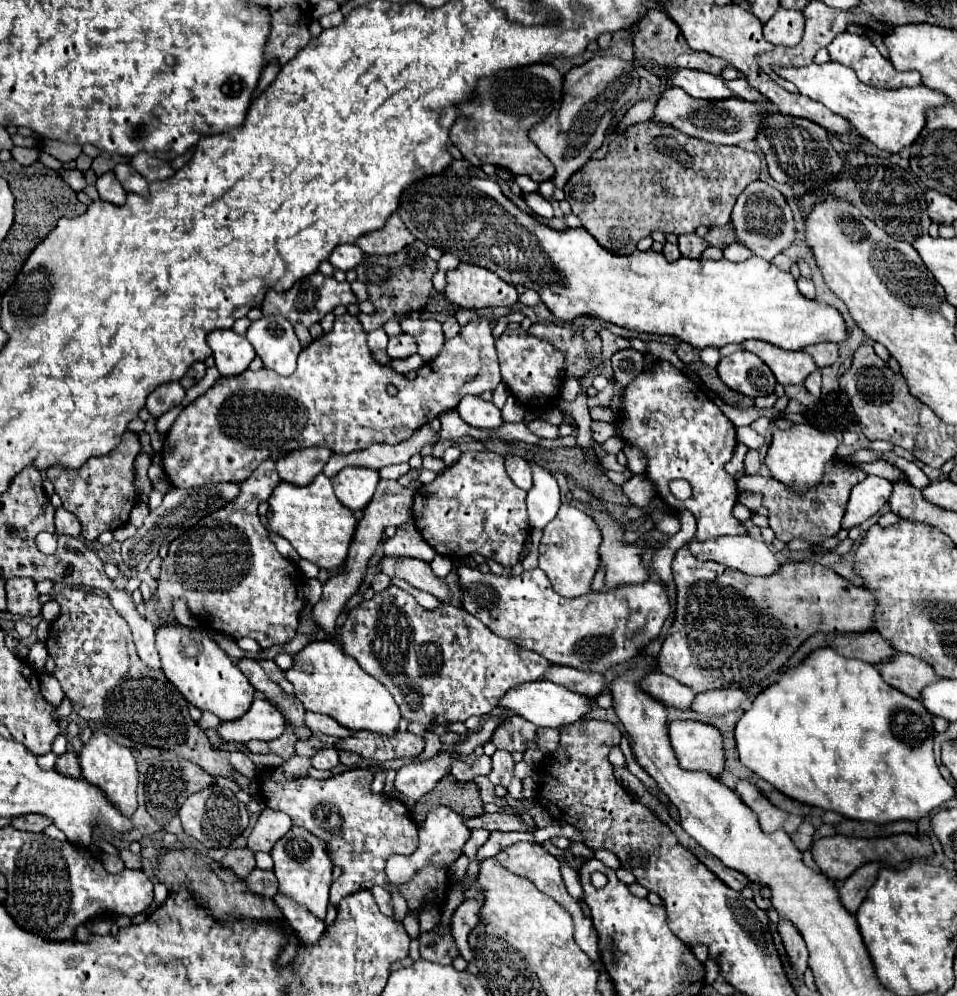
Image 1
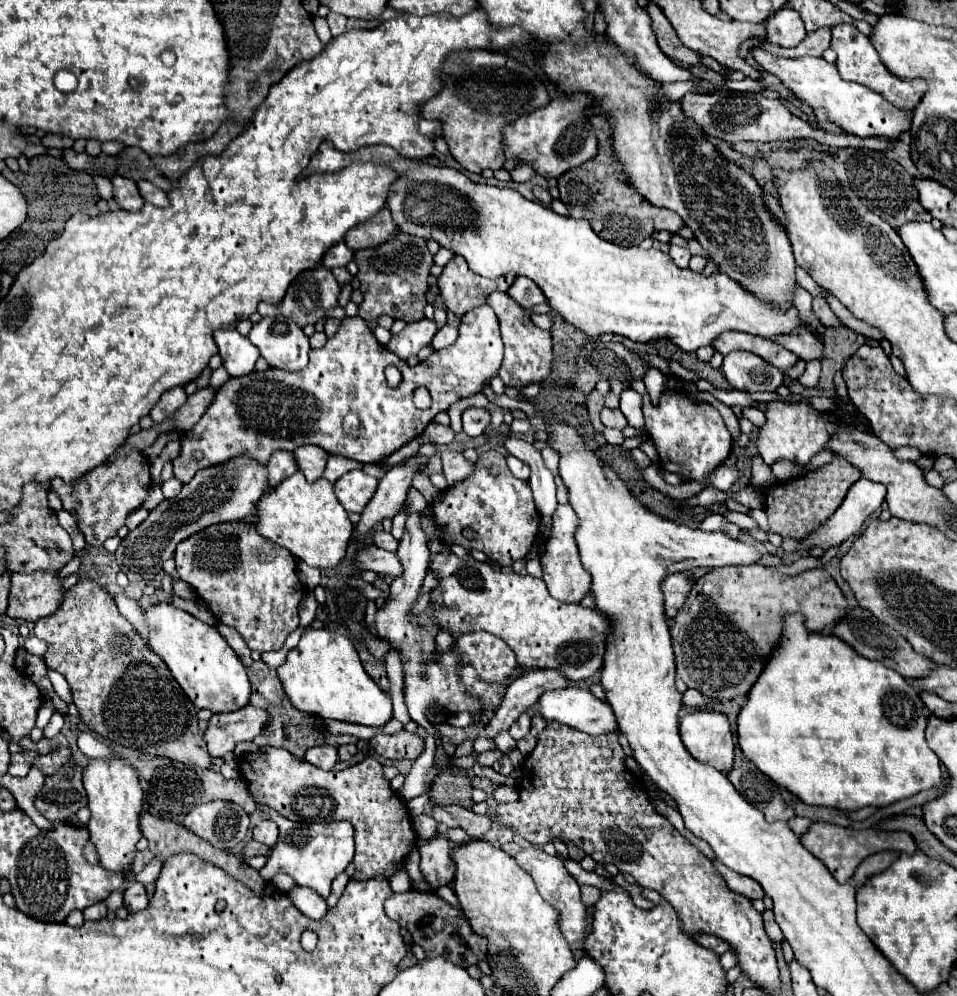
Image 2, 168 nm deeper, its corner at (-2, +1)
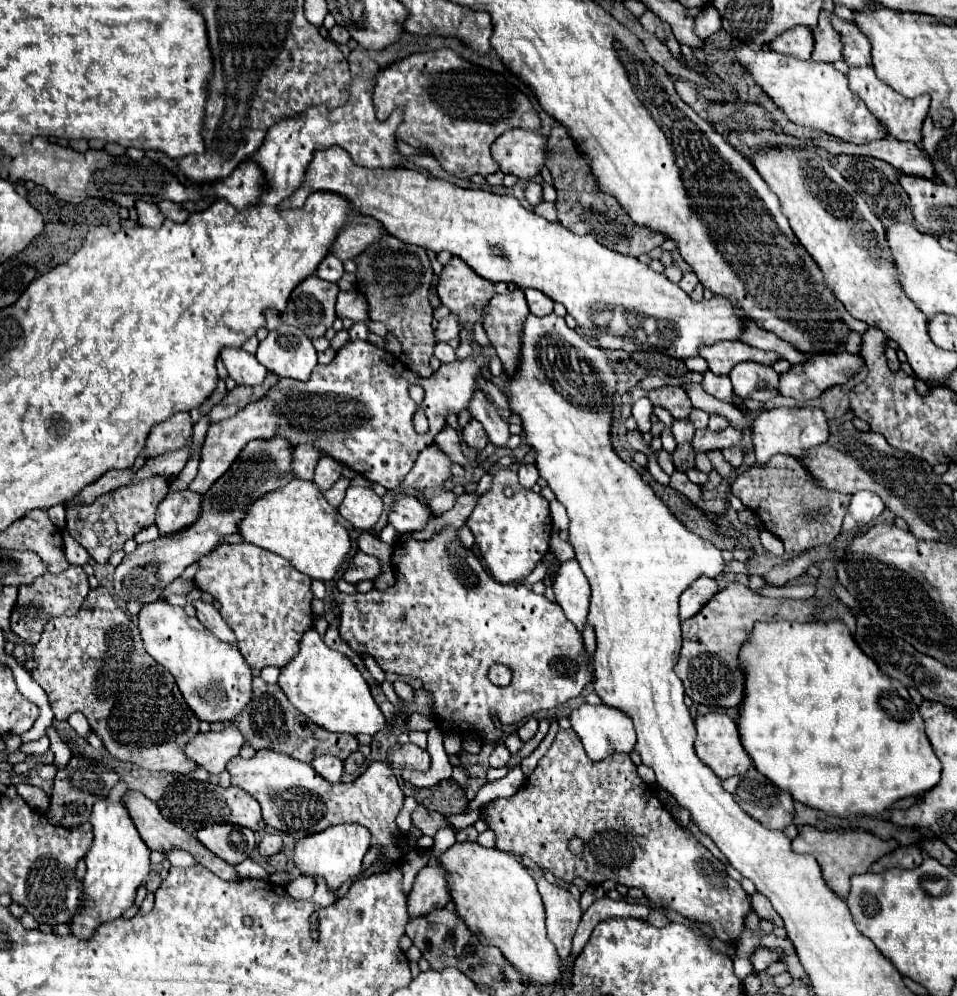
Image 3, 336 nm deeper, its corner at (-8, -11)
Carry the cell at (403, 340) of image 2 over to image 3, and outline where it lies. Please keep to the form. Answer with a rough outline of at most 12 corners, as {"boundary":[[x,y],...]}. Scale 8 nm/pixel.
{"boundary":[[454,315],[442,319],[434,331],[436,341],[458,337],[460,325]]}

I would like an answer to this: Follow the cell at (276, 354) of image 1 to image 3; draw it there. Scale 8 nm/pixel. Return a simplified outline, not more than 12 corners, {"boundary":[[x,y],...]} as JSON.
{"boundary":[[282,325],[260,341],[256,359],[278,377],[308,381],[316,349]]}

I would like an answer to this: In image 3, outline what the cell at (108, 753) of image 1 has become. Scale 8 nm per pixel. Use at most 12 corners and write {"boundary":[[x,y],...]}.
{"boundary":[[124,801],[94,803],[84,857],[88,939],[132,907],[150,851]]}

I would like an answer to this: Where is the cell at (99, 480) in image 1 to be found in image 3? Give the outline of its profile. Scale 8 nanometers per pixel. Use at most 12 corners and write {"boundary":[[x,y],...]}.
{"boundary":[[156,475],[66,505],[66,529],[96,563],[154,523]]}

